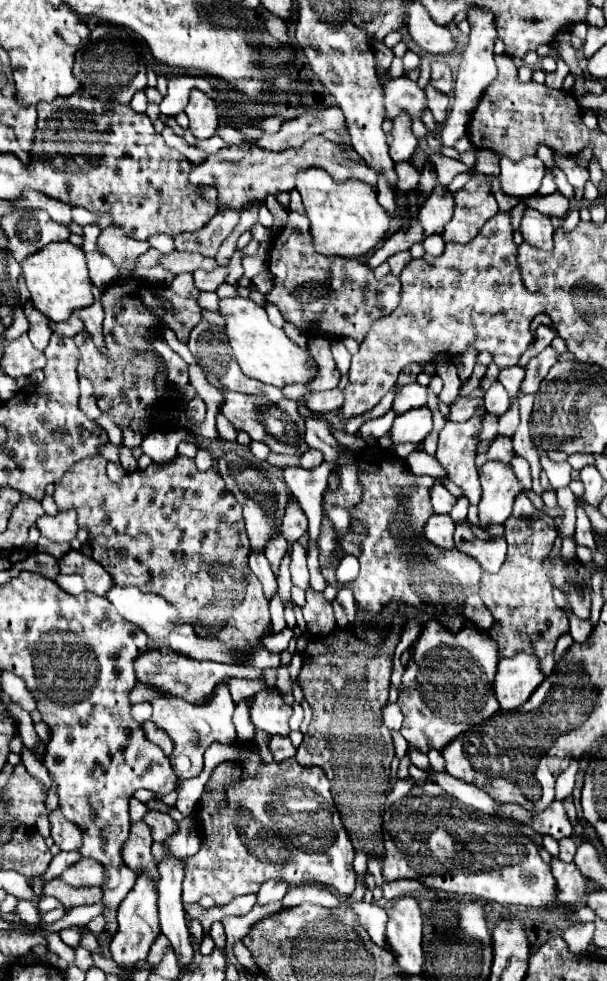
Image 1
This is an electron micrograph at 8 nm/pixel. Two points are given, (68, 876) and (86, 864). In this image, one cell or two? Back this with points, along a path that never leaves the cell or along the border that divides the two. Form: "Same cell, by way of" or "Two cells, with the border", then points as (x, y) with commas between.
Same cell, by way of (79, 872)

